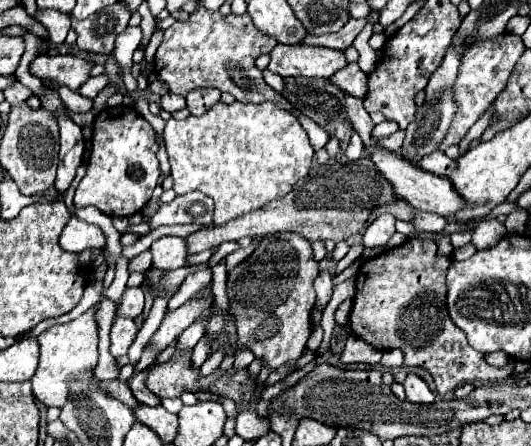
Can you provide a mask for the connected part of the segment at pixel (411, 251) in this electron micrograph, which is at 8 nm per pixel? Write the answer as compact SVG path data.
M410 238L402 246L386 250L384 254L372 260L366 260L356 276L356 298L350 314L352 332L378 350L400 348L404 352L404 366L420 366L428 370L436 382L438 392L452 392L454 388L468 384L470 376L472 382L478 384L496 382L502 376L512 376L514 372L512 362L506 364L504 368L496 368L484 362L484 356L468 346L464 332L450 320L446 310L446 270L450 266L450 256L438 256L436 250L438 246L432 240Z

